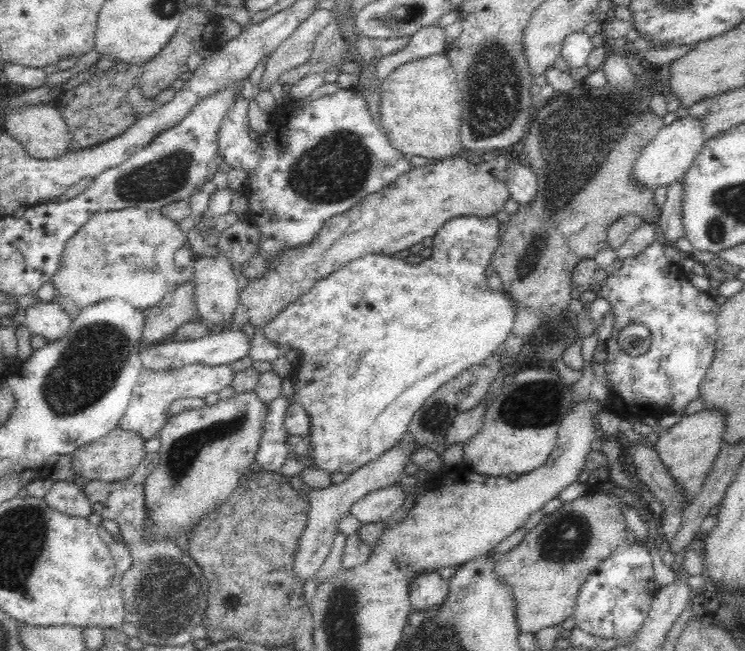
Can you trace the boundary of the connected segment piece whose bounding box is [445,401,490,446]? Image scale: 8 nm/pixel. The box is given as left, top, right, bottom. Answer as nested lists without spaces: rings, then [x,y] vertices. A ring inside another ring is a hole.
[[[480,401],[474,408],[461,412],[446,430],[446,443],[448,446],[458,442],[465,443],[473,438],[484,427],[484,412],[487,404]]]

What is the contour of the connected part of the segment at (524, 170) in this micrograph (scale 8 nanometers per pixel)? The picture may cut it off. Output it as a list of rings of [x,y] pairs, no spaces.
[[[516,160],[507,168],[507,189],[512,200],[520,205],[530,204],[538,188],[537,176],[530,167],[522,166]]]

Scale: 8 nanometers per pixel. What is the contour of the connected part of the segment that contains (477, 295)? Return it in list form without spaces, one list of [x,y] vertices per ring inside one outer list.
[[[455,216],[446,223],[441,224],[440,228],[434,233],[432,254],[419,264],[408,264],[404,259],[396,259],[393,255],[364,255],[356,260],[351,260],[342,268],[319,280],[316,286],[300,296],[288,308],[280,312],[275,320],[263,327],[265,338],[270,342],[279,345],[287,345],[289,349],[298,349],[302,353],[302,358],[297,366],[292,368],[295,384],[293,400],[299,402],[310,415],[311,432],[307,437],[310,438],[310,457],[308,465],[320,470],[331,472],[341,472],[352,474],[370,460],[382,456],[386,450],[396,446],[406,432],[409,432],[409,423],[413,415],[428,400],[442,384],[452,380],[468,371],[471,367],[483,364],[490,356],[496,354],[508,334],[513,328],[517,314],[517,307],[501,290],[495,292],[488,287],[486,278],[486,268],[491,262],[491,256],[499,245],[500,221],[495,216]]]

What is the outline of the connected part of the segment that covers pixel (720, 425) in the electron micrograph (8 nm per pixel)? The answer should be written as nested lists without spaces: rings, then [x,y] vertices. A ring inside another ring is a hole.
[[[702,409],[694,414],[683,415],[682,420],[659,434],[654,447],[668,473],[676,480],[676,485],[684,493],[686,502],[690,502],[702,488],[723,443],[722,436],[726,429],[724,413],[718,409]]]

